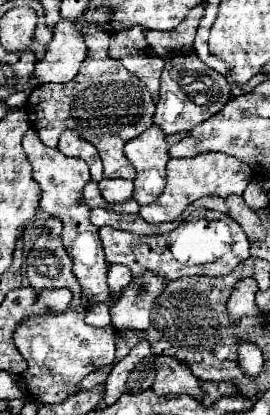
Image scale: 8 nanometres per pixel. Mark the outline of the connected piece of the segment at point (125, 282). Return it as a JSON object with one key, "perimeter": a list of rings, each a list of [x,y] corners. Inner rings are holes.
{"perimeter":[[[110,265],[108,287],[110,287],[112,301],[122,295],[122,289],[126,289],[130,285],[130,281],[132,281],[132,273],[124,265]]]}

